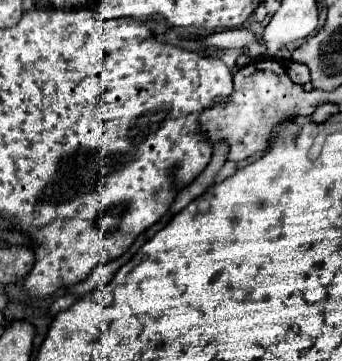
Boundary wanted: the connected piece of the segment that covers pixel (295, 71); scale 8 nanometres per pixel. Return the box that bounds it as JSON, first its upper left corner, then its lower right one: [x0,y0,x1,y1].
[287,62,309,84]

